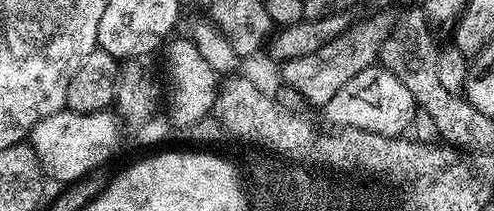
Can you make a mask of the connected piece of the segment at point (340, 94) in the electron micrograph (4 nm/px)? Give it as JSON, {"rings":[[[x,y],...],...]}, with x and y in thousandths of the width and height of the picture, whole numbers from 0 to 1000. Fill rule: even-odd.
{"rings":[[[753,313],[731,332],[723,370],[706,370],[666,483],[652,498],[650,531],[672,588],[690,602],[723,602],[783,649],[814,649],[838,592],[844,498],[836,445],[783,322]]]}

